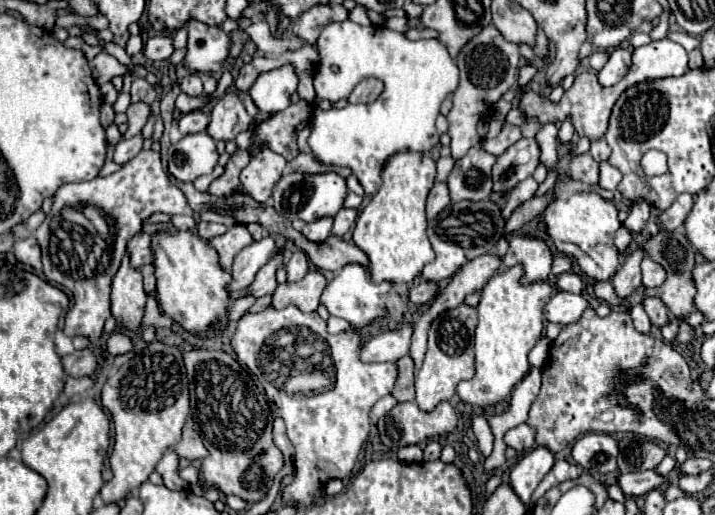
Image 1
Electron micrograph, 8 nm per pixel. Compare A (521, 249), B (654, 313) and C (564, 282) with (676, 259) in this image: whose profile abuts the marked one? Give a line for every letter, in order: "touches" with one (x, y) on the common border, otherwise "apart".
A: apart
B: touches (662, 301)
C: apart

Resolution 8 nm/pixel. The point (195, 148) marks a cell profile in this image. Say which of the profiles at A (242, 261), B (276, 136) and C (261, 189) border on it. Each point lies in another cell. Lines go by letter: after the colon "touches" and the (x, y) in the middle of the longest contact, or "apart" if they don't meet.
A: apart
B: apart
C: apart

